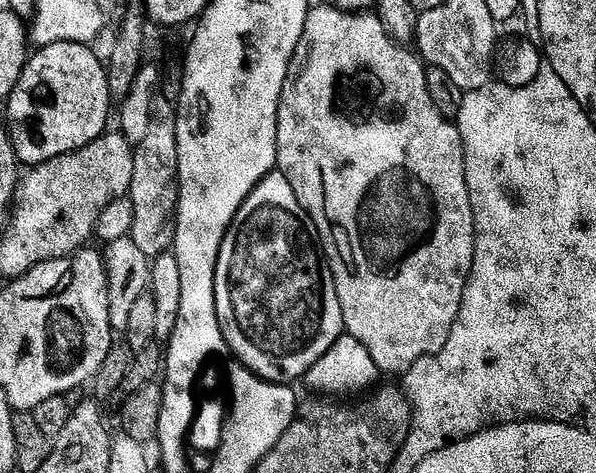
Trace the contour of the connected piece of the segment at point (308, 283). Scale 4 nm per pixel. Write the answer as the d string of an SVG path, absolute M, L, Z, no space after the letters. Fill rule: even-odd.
M270 174L265 179L258 182L252 194L243 202L243 206L235 214L227 234L223 238L223 246L219 250L217 259L217 269L215 270L215 306L218 310L219 326L222 334L225 335L225 342L228 351L233 351L238 356L240 363L250 372L261 378L273 378L277 372L277 363L280 360L289 360L296 352L301 352L305 348L305 343L316 334L321 328L321 264L323 268L323 256L319 251L319 236L311 223L309 213L306 212L295 196L295 190L291 182L280 174Z

